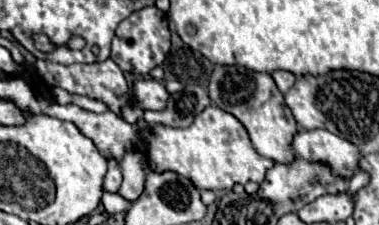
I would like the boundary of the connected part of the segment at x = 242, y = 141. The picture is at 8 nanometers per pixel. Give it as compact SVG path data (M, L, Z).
M207 106L189 128L169 128L169 126L151 126L145 130L145 140L149 142L149 160L155 164L155 170L173 170L185 178L189 178L199 190L231 190L235 184L247 184L257 182L261 184L265 178L265 172L275 164L269 158L263 158L251 144L249 134L245 132L243 124L225 110L217 106Z

